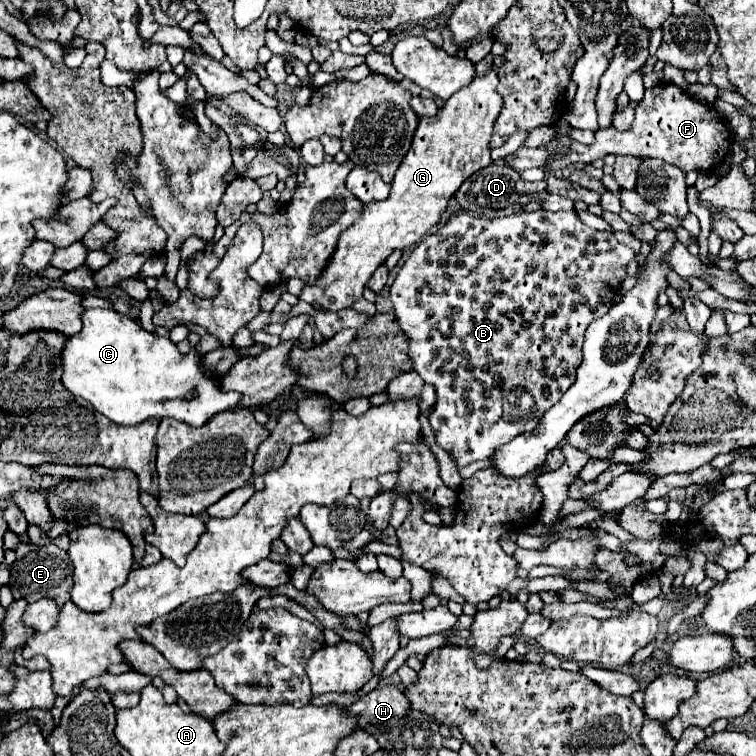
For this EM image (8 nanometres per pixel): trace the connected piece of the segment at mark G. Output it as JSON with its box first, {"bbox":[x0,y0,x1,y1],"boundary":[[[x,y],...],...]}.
{"bbox":[298,70,502,312],"boundary":[[[494,70],[486,76],[476,76],[470,86],[452,94],[436,116],[420,118],[412,146],[394,174],[390,196],[384,202],[364,204],[360,218],[340,234],[336,250],[324,270],[314,282],[304,284],[298,294],[300,300],[324,312],[350,308],[352,302],[362,296],[372,272],[384,264],[394,250],[418,244],[428,230],[440,222],[448,200],[462,182],[492,164],[488,142],[492,138],[492,126],[502,110],[496,84],[498,78]]]}

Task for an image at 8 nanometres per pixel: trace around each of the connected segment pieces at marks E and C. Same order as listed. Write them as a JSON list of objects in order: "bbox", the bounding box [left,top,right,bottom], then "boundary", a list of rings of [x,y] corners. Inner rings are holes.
[{"bbox":[8,542,72,606],"boundary":[[[22,542],[16,548],[16,562],[10,568],[8,586],[16,600],[24,598],[26,602],[36,602],[40,598],[52,598],[58,606],[62,606],[70,600],[68,590],[72,586],[72,560],[68,558],[68,552],[60,550],[56,544],[48,544],[40,548],[40,546]]]},{"bbox":[62,308,240,426],"boundary":[[[86,308],[82,312],[82,330],[78,334],[68,336],[62,350],[62,384],[72,396],[80,396],[88,400],[100,414],[104,414],[114,424],[140,424],[148,418],[164,418],[172,416],[178,420],[186,420],[190,426],[204,426],[208,418],[220,414],[220,410],[234,410],[240,402],[240,394],[222,392],[216,376],[204,376],[200,368],[200,358],[194,350],[198,344],[198,334],[188,336],[192,350],[184,356],[178,352],[176,344],[168,336],[154,336],[144,330],[132,318],[110,310],[110,308]],[[196,392],[194,400],[186,400],[186,394]]]}]

